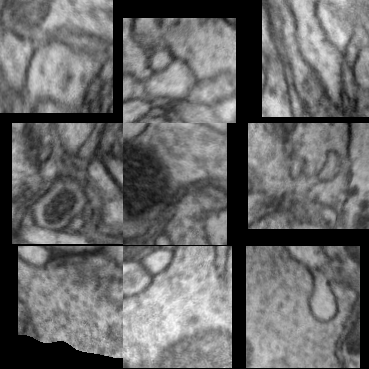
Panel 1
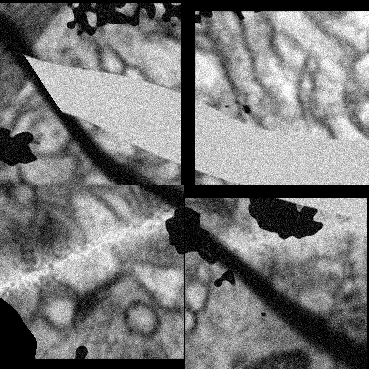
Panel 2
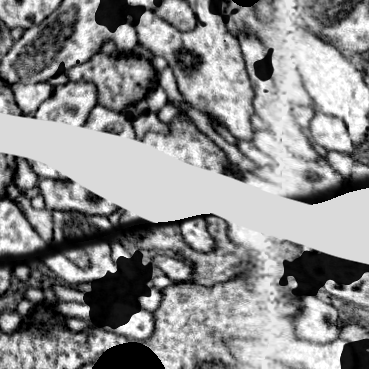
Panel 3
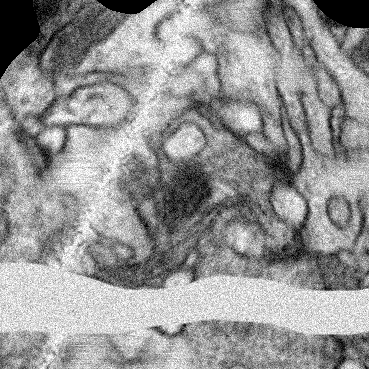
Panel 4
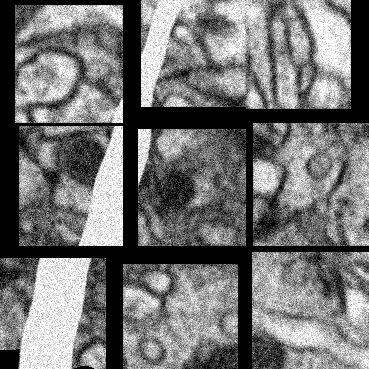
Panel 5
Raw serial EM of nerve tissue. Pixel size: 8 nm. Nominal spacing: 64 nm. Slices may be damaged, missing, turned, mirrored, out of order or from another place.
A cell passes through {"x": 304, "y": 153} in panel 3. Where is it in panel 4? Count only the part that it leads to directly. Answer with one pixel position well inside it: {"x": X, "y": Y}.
{"x": 318, "y": 114}

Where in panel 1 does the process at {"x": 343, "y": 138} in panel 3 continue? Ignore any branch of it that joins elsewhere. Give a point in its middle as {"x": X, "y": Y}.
{"x": 368, "y": 71}

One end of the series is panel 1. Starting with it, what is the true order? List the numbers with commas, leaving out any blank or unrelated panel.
1, 2, 4, 5, 3

